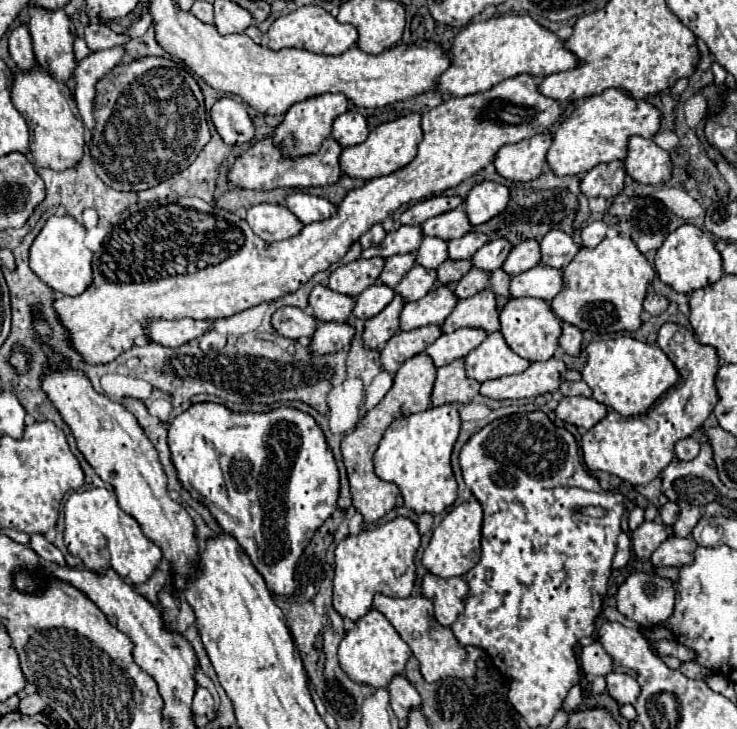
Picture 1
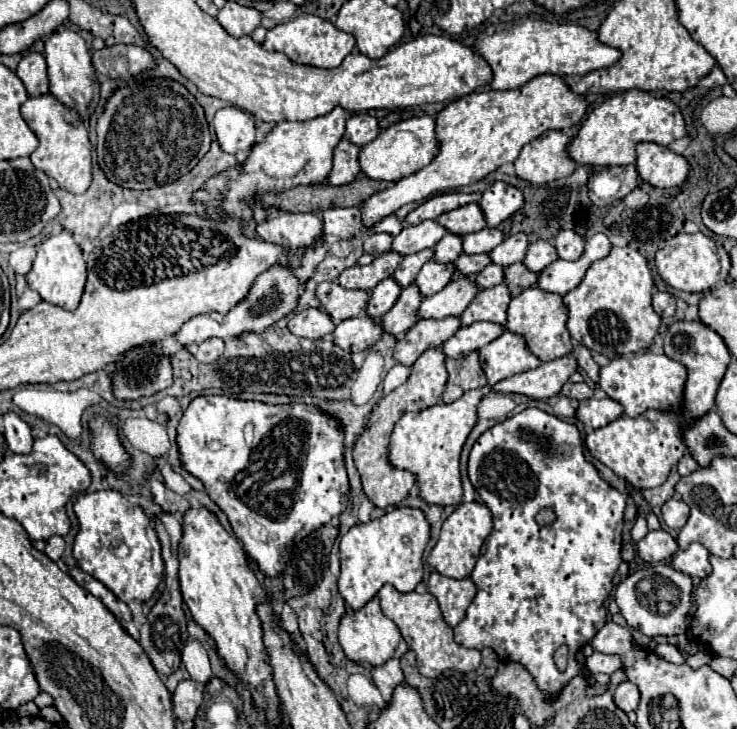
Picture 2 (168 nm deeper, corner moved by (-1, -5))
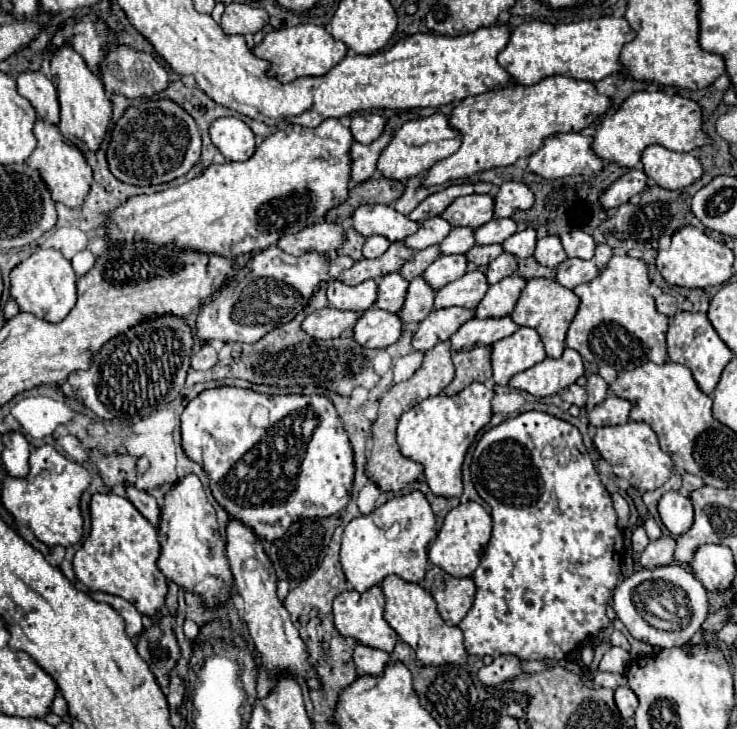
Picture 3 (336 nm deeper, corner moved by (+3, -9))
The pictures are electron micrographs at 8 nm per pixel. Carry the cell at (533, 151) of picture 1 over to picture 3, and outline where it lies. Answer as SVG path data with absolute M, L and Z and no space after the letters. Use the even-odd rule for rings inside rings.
M555 133L527 159L525 171L543 179L591 175L603 167L603 161L591 151L591 141L591 137L581 133Z

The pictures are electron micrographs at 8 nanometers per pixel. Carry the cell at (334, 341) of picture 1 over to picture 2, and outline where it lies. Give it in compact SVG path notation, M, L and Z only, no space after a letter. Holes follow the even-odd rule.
M363 315L363 317L341 321L337 329L333 331L333 341L341 349L355 353L355 351L365 351L373 347L381 339L383 333L385 333L383 323L379 319Z

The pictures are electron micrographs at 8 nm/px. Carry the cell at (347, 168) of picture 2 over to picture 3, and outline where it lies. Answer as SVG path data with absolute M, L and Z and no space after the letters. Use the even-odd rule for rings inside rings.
M383 133L377 141L373 141L369 145L353 143L353 147L351 147L351 181L353 183L367 181L375 173L377 157L389 141L391 141L391 135Z

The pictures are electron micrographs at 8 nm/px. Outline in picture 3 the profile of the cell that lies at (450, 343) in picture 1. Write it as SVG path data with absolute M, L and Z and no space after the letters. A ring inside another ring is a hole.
M511 317L503 319L471 319L459 327L459 331L449 339L451 351L459 351L463 347L481 347L493 345L499 339L513 335L519 327L511 321Z

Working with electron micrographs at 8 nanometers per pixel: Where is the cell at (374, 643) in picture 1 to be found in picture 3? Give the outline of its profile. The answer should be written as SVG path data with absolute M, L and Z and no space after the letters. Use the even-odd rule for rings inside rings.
M371 587L365 593L357 591L347 591L335 597L333 601L333 617L335 617L335 627L345 639L353 639L355 643L361 645L371 645L373 649L383 649L385 653L391 653L399 641L399 635L389 627L389 623L383 619L383 591L381 587Z

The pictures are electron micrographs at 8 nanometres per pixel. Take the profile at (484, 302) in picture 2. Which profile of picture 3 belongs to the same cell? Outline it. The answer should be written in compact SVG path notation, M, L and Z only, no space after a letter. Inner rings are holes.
M511 275L511 277L505 277L503 281L491 285L485 293L485 297L481 299L481 303L475 307L475 317L477 319L501 319L501 317L507 317L517 299L519 299L519 293L521 289L527 285L525 279L517 277L517 275Z

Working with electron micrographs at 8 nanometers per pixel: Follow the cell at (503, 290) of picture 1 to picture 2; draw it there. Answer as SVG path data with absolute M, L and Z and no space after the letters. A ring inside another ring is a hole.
M515 263L505 269L505 283L509 285L513 297L519 295L525 287L533 287L537 279L539 279L539 273L529 271L523 263Z

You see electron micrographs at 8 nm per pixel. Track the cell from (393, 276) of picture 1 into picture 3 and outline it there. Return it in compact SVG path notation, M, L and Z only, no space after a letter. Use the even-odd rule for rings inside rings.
M431 245L431 247L427 247L427 249L423 249L423 251L415 251L413 257L401 267L399 273L403 275L405 281L413 281L413 279L419 277L439 255L441 255L441 251L439 251L437 245Z

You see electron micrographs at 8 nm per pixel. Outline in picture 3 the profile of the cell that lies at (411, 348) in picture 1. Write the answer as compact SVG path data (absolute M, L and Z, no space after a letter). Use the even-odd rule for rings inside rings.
M449 307L449 309L433 311L419 323L419 329L415 331L415 335L411 339L413 349L427 353L437 343L447 341L471 317L473 317L473 311L463 309L463 307Z

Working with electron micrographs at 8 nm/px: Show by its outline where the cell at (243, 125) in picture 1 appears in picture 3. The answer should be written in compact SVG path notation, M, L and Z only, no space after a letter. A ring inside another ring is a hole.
M237 117L215 119L209 135L227 161L247 161L255 151L253 131Z

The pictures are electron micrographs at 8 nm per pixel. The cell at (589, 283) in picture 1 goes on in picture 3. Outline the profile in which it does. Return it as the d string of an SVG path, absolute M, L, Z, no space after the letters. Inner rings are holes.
M613 255L599 277L589 283L577 285L573 293L581 299L575 319L567 331L567 347L575 349L585 361L595 365L611 365L617 371L625 371L645 363L665 363L667 347L667 317L657 313L655 301L649 295L647 265L641 259L629 255Z

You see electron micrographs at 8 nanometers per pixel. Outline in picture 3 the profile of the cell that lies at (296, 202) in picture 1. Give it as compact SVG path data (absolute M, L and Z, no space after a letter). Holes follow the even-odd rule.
M363 205L355 209L351 221L353 221L353 229L359 235L363 237L383 235L391 243L403 241L405 237L413 235L419 229L419 223L411 221L409 217L397 213L387 205Z

